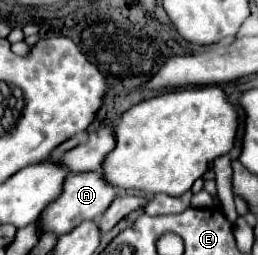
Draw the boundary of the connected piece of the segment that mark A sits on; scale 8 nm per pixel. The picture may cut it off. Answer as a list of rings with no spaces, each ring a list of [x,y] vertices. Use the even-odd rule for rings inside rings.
[[[83,172],[83,174],[69,174],[65,178],[63,184],[63,192],[61,196],[57,196],[51,204],[45,206],[45,210],[39,216],[39,224],[43,232],[53,232],[57,236],[67,234],[69,230],[73,230],[75,226],[79,226],[85,220],[97,220],[105,208],[109,208],[109,204],[113,202],[113,198],[117,196],[115,188],[107,182],[101,180],[101,172]]]

